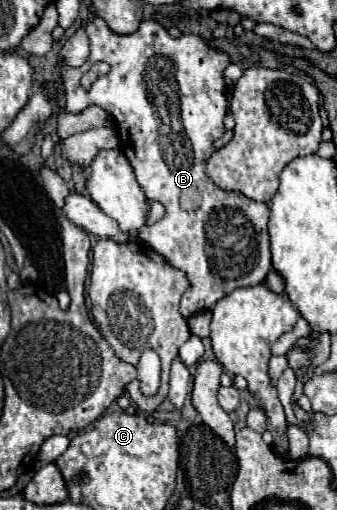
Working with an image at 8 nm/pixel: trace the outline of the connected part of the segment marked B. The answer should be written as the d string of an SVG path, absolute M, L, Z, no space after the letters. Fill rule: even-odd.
M94 17L84 25L84 31L90 39L88 61L82 67L70 67L64 61L60 61L58 65L66 91L66 111L78 115L92 103L108 111L118 129L120 149L134 167L134 173L138 177L138 183L142 183L146 197L152 201L160 201L166 207L164 219L160 219L156 225L146 225L140 231L140 241L150 245L172 267L180 269L186 275L190 285L180 301L182 317L188 319L194 313L212 309L222 297L238 287L262 283L272 269L268 241L268 205L252 201L242 193L224 191L210 183L210 179L206 177L206 161L214 153L212 143L224 135L222 119L226 115L228 101L224 95L226 83L222 71L230 63L230 57L210 47L198 35L182 35L174 39L166 31L166 27L156 21L142 21L138 31L132 35L116 35L108 29L104 19ZM96 61L106 61L110 65L110 73L100 77L90 91L84 91L80 87L80 75L84 75Z

